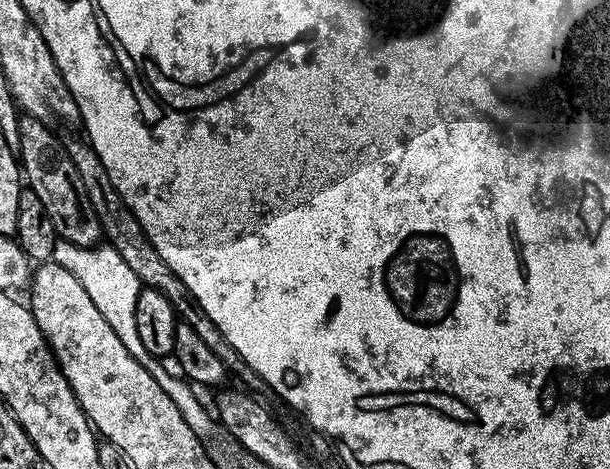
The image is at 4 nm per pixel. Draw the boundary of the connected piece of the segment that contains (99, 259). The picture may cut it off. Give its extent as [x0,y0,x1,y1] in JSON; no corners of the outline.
[53,241,216,440]

